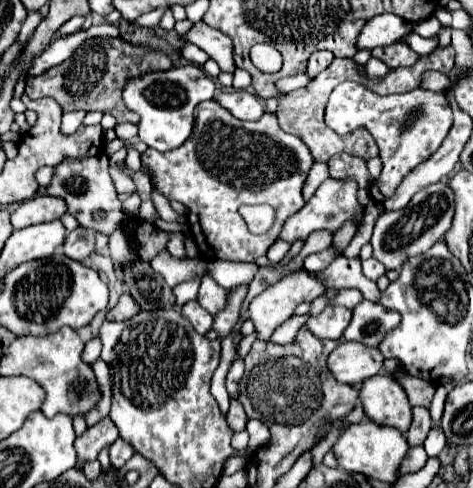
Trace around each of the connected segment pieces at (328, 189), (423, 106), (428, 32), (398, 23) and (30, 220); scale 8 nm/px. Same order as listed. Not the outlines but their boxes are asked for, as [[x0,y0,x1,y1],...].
[[281,177,363,243],[325,83,453,203],[413,16,441,37],[359,13,411,49],[11,195,67,229]]

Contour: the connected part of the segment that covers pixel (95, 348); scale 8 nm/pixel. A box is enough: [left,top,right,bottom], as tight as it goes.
[83,337,101,365]

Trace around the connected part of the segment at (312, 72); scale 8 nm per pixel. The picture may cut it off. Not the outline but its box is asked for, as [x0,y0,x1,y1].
[307,51,335,79]

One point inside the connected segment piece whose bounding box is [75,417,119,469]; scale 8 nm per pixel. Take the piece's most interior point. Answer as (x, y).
(99, 436)

